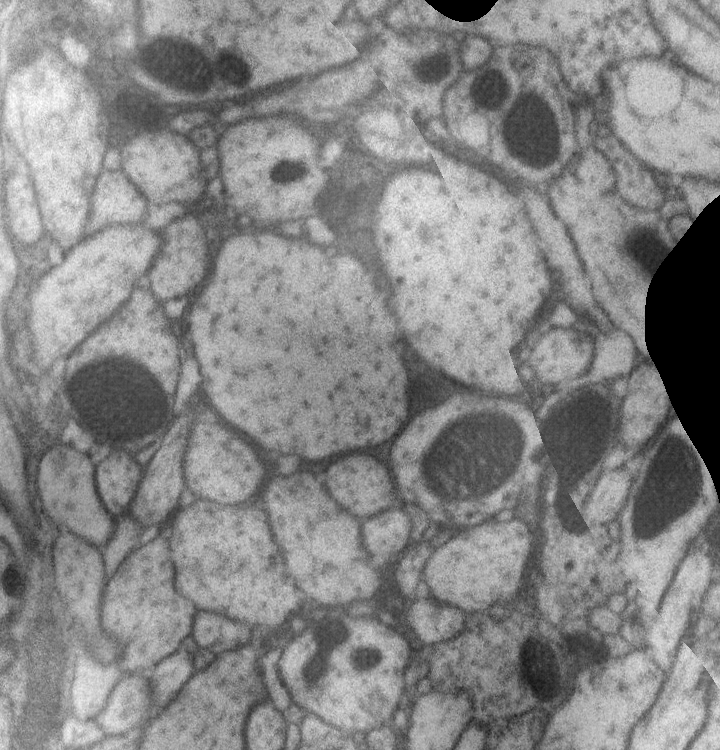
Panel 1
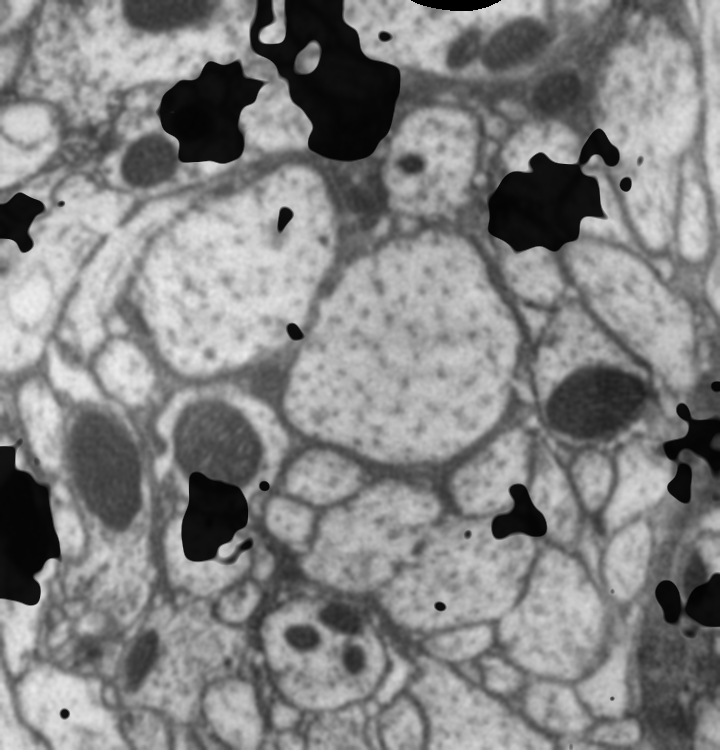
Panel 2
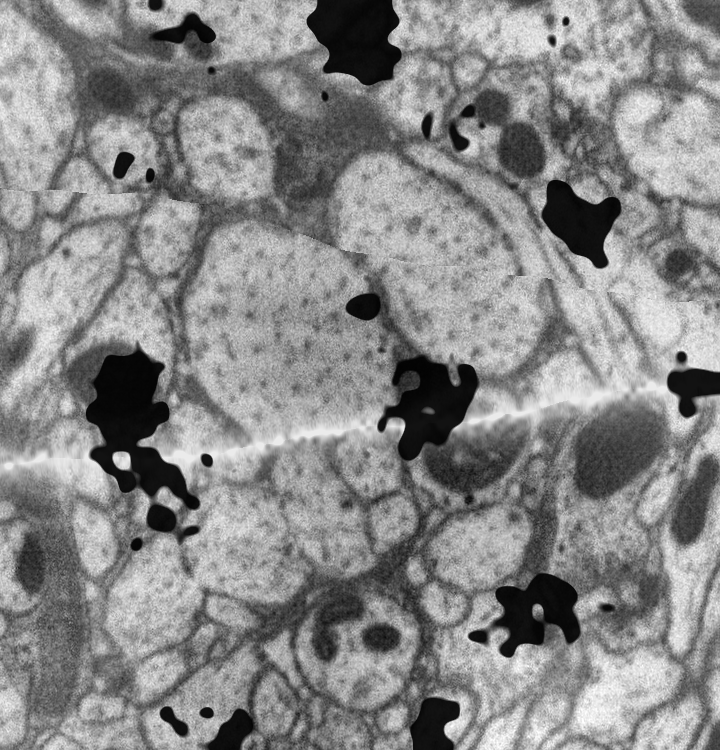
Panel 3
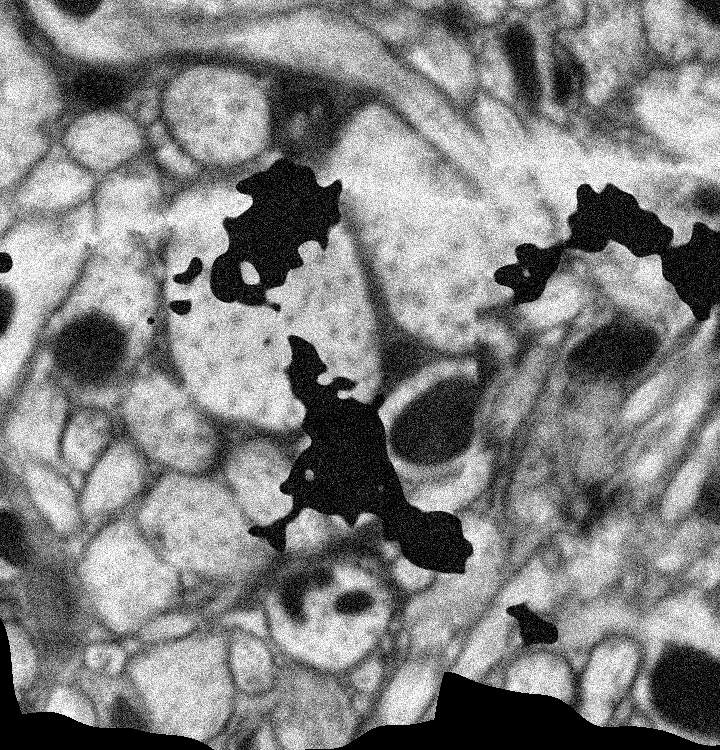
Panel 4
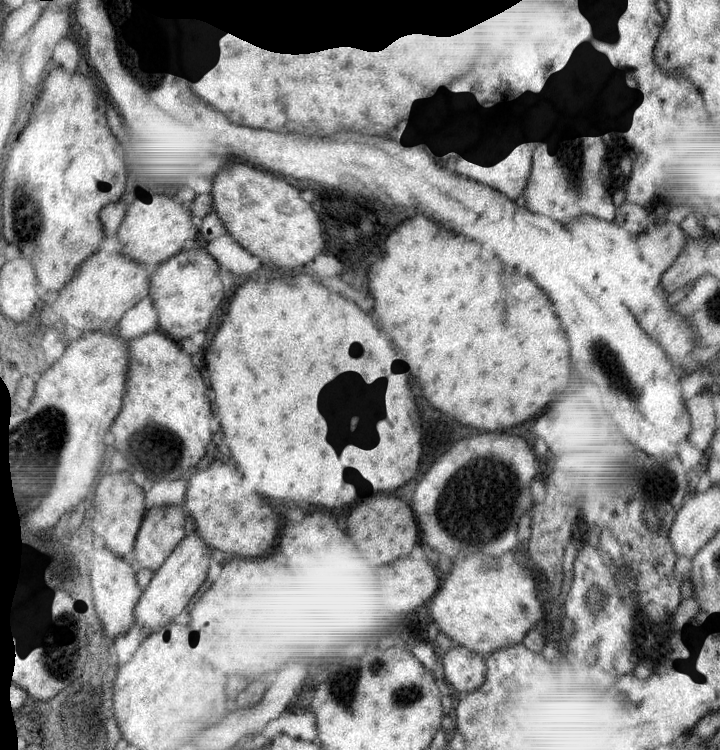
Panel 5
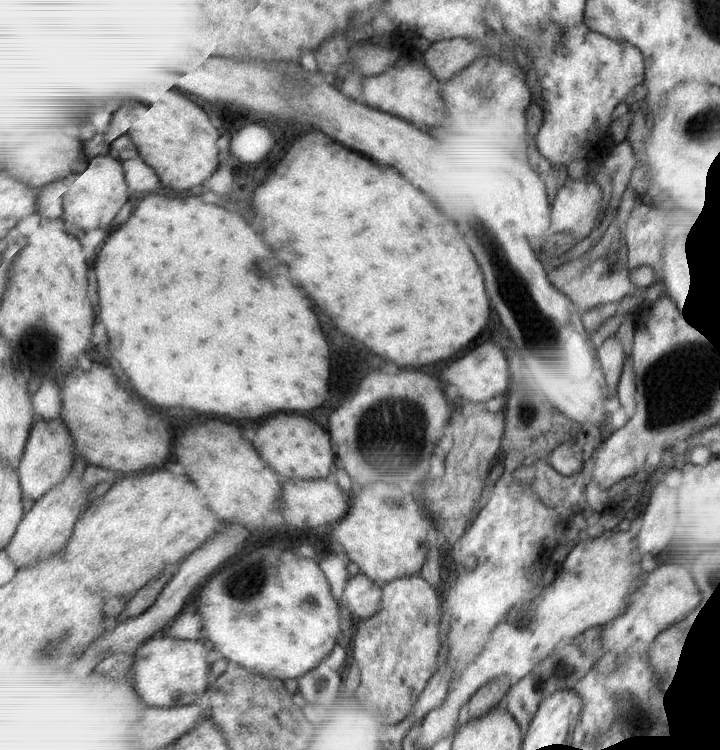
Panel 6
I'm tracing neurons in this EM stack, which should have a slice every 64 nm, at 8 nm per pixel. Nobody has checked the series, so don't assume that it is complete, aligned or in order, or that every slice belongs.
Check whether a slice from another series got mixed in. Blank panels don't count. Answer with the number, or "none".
none

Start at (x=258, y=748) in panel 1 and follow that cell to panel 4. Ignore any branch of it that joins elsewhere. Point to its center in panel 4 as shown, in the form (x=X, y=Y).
(x=253, y=663)

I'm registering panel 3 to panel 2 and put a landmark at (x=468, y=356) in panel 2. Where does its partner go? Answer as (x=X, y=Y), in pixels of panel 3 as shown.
(x=232, y=331)

